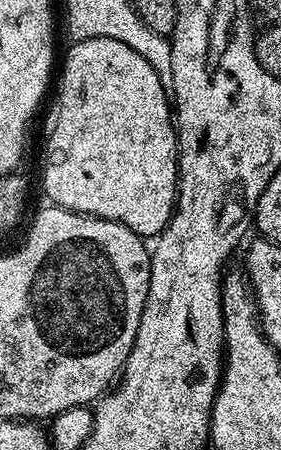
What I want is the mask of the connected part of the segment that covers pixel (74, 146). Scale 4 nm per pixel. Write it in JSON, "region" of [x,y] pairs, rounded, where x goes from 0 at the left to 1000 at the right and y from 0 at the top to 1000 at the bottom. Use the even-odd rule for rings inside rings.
{"region":[[[356,82],[306,91],[260,91],[249,109],[231,118],[231,138],[214,138],[210,171],[217,182],[199,182],[203,218],[189,224],[189,244],[160,260],[160,369],[146,376],[146,411],[178,438],[185,453],[206,464],[249,464],[270,473],[302,473],[313,482],[381,487],[409,496],[438,496],[480,522],[509,531],[544,531],[577,518],[601,489],[616,484],[616,460],[630,453],[630,282],[623,251],[609,240],[609,216],[594,193],[566,176],[552,149],[495,122],[495,113],[466,113],[452,96],[423,96],[423,87]]]}

